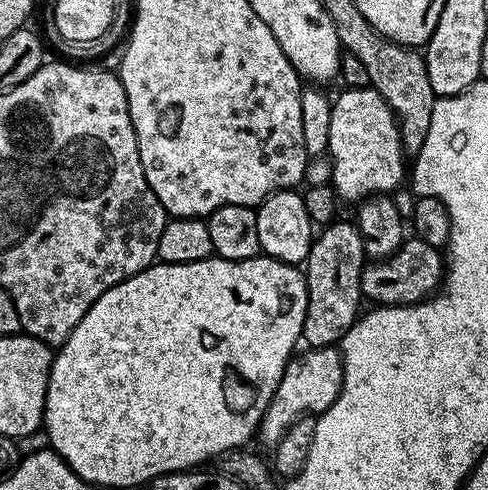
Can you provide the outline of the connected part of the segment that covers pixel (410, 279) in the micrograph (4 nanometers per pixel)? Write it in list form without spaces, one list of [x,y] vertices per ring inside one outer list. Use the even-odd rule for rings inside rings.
[[[410,236],[399,247],[399,251],[392,253],[381,261],[366,264],[361,271],[361,295],[369,297],[378,306],[383,305],[413,305],[416,301],[423,301],[432,297],[441,288],[446,262],[440,248],[427,243],[417,236]]]

